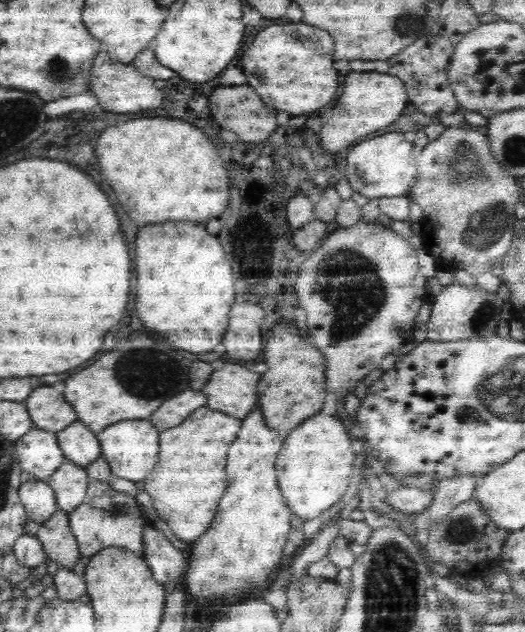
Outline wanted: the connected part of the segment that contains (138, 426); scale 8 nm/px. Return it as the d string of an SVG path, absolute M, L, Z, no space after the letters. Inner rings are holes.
M124 420L110 424L96 434L101 445L101 458L110 466L112 473L134 483L146 479L158 462L158 430L148 420Z

